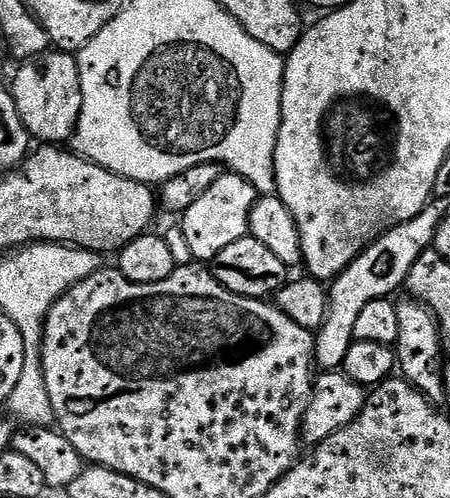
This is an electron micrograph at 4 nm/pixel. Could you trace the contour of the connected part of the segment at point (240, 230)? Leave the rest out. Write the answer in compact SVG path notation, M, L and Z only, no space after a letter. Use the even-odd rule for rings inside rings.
M226 171L219 178L219 182L211 186L211 190L206 190L183 213L179 229L186 239L187 246L190 247L194 261L212 262L219 254L219 250L227 250L231 242L239 242L239 238L249 235L251 206L257 201L258 195L257 188L251 186L251 182L247 182L235 172Z

